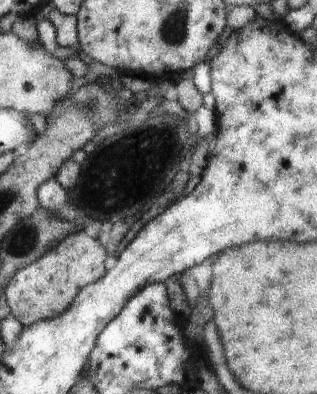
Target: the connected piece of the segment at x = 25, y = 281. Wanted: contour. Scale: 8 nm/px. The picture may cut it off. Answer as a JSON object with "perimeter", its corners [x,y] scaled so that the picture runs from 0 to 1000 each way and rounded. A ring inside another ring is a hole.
{"perimeter":[[[278,584],[221,591],[101,670],[57,685],[28,711],[16,754],[35,802],[50,805],[76,830],[196,799],[265,728],[334,698],[328,660],[344,645],[334,645],[338,632],[309,607],[284,604],[284,591]],[[57,772],[66,792],[57,792]]]}

